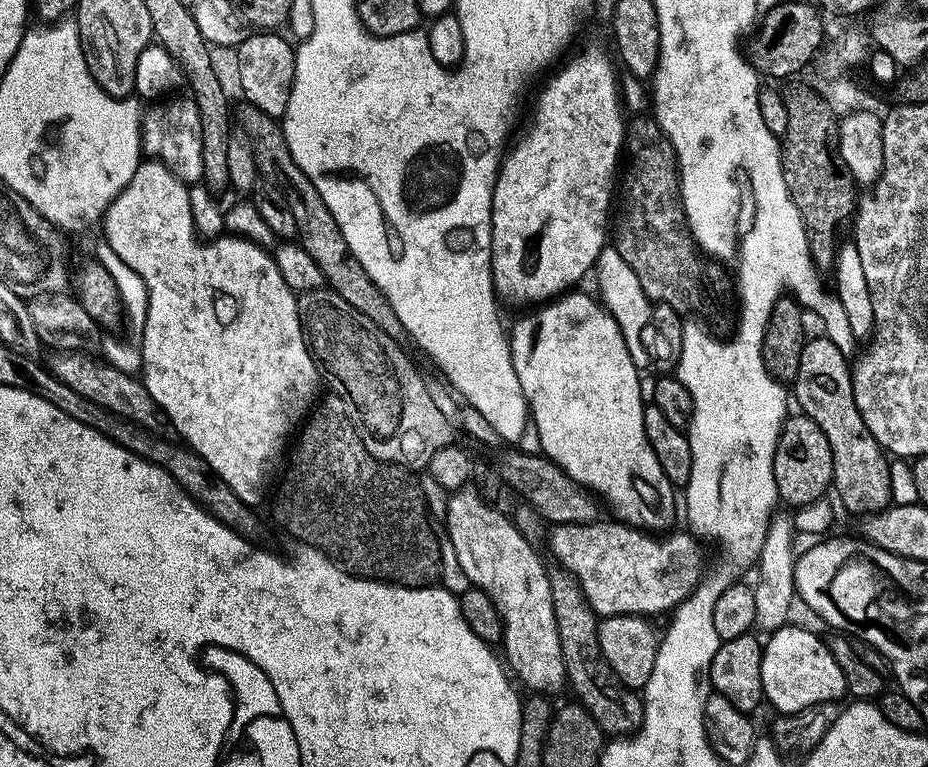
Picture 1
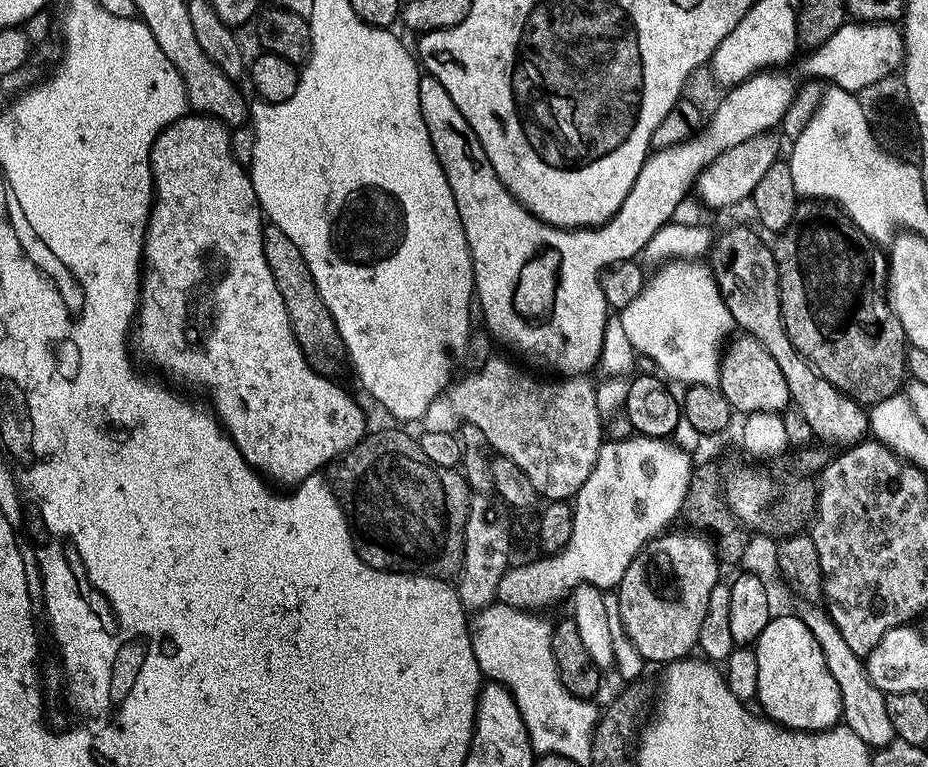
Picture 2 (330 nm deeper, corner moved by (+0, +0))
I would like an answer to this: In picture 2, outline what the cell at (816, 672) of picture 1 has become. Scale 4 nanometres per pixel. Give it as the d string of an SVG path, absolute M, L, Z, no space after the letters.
M773 615L772 621L766 626L766 630L762 630L754 647L758 658L756 700L764 707L762 712L767 719L784 728L791 728L794 732L824 732L841 723L842 698L838 690L838 682L834 682L834 674L830 674L826 666L822 646L818 644L814 634L804 625L799 615Z

